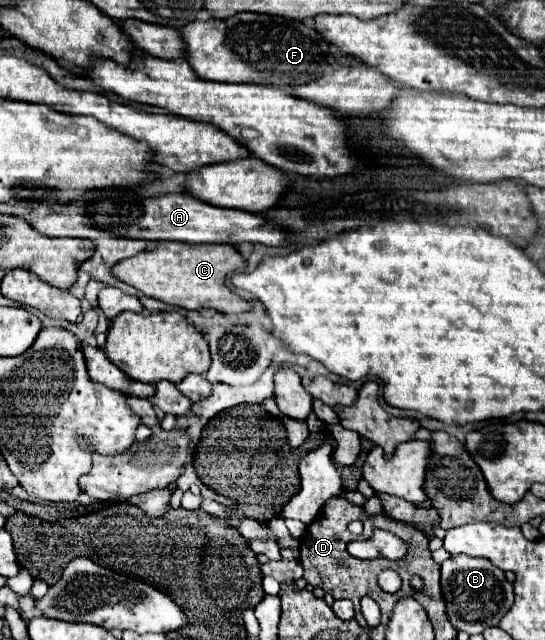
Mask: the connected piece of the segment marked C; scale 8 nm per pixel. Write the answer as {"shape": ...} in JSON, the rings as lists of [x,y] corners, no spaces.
{"shape":[[[160,242],[152,250],[144,250],[132,258],[118,262],[112,268],[112,274],[118,276],[122,282],[134,286],[136,290],[144,292],[146,296],[162,300],[166,304],[174,304],[186,310],[214,308],[226,314],[240,314],[252,310],[252,306],[226,286],[226,276],[244,266],[246,260],[236,250],[236,246]]]}

